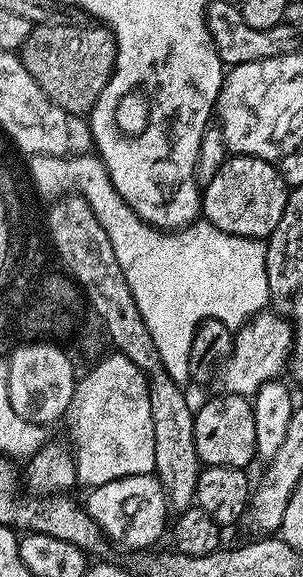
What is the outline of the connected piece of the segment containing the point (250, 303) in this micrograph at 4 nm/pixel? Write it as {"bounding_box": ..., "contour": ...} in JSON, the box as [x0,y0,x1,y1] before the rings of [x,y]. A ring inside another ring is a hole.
{"bounding_box":[29,155,271,382],"contour":[[[98,155],[66,158],[34,156],[30,162],[29,178],[36,191],[38,189],[51,200],[70,194],[83,196],[85,202],[89,202],[93,214],[97,214],[97,222],[105,226],[105,234],[109,234],[113,254],[117,254],[117,266],[121,266],[121,274],[125,274],[125,282],[129,282],[129,290],[137,302],[137,310],[147,324],[149,334],[163,359],[165,370],[174,380],[183,382],[188,379],[189,350],[193,334],[203,321],[219,320],[226,328],[238,330],[252,316],[268,307],[271,291],[267,273],[267,246],[263,240],[225,234],[225,230],[217,230],[217,226],[202,218],[178,230],[152,228],[123,201],[121,194],[117,194],[111,175]]]}

